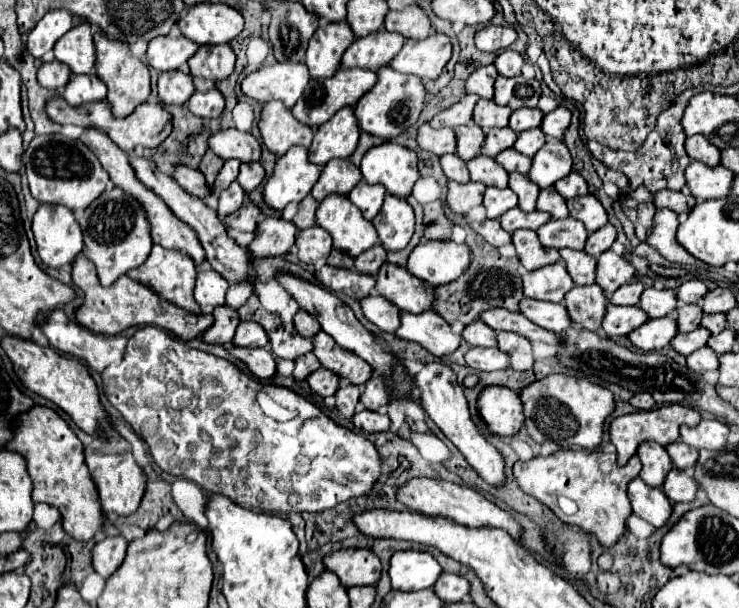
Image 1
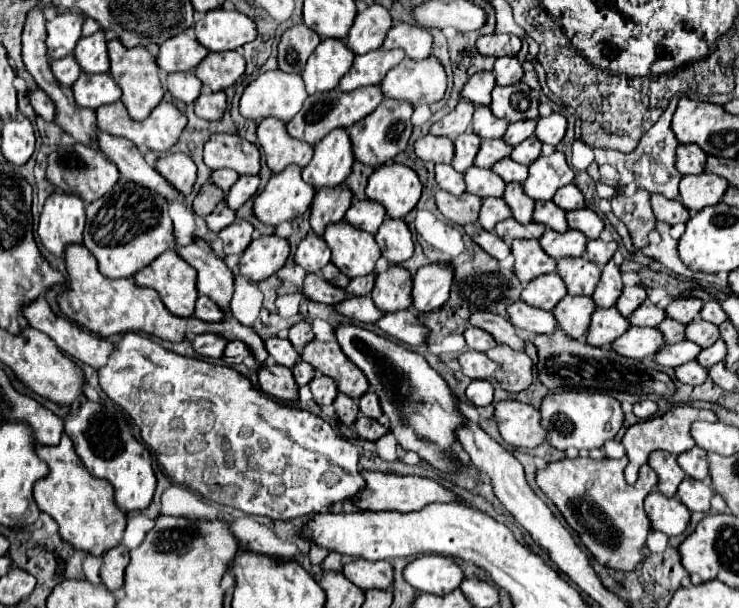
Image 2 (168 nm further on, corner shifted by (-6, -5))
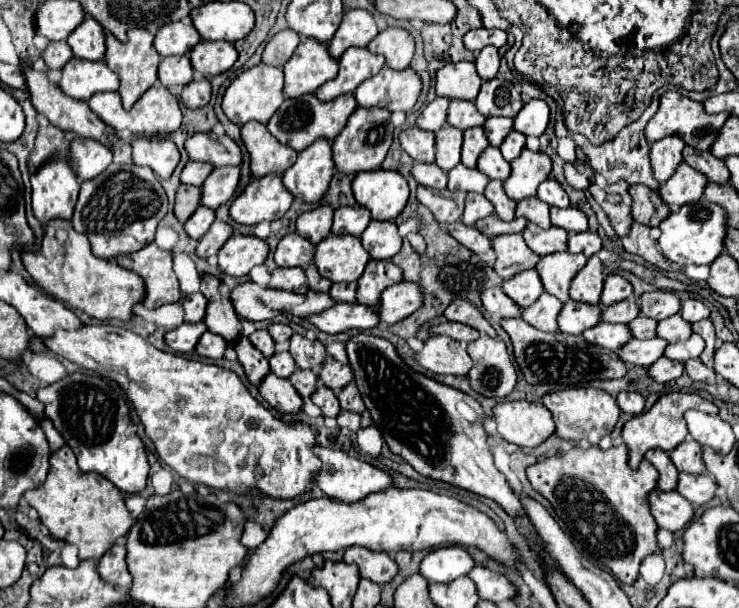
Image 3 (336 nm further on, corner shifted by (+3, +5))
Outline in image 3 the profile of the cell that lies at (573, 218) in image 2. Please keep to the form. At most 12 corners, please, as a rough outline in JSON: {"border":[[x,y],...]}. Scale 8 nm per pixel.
{"border":[[552,207],[552,225],[570,233],[588,231],[578,207]]}

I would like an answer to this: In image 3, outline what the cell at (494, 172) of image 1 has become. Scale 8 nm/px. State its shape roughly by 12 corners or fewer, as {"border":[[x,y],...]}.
{"border":[[456,165],[448,171],[448,189],[484,193],[490,177]]}

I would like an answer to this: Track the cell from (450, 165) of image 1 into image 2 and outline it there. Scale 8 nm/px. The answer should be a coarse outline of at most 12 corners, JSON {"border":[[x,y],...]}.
{"border":[[435,165],[439,189],[463,193],[463,175],[451,165]]}

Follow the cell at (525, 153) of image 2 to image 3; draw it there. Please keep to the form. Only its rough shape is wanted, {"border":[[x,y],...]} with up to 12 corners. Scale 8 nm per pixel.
{"border":[[510,131],[500,145],[506,161],[522,153],[526,135]]}

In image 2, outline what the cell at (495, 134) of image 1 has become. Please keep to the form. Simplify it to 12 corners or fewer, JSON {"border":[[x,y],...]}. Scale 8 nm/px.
{"border":[[501,139],[481,141],[475,165],[491,169],[513,149]]}

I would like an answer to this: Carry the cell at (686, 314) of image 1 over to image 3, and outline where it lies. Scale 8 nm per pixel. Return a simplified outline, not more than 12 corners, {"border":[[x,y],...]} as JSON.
{"border":[[636,317],[628,323],[636,339],[656,337],[658,321]]}

